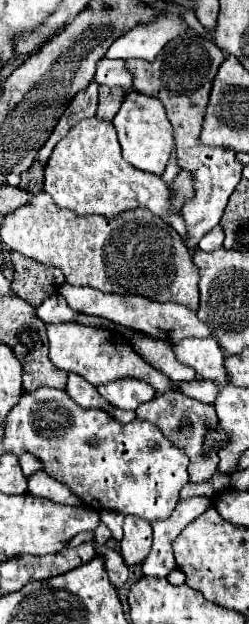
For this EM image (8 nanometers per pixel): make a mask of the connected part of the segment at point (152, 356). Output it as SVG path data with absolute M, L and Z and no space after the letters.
M135 337L131 341L131 345L149 365L163 371L173 383L195 379L195 371L175 359L175 353L171 351L169 341L151 339L151 337Z

